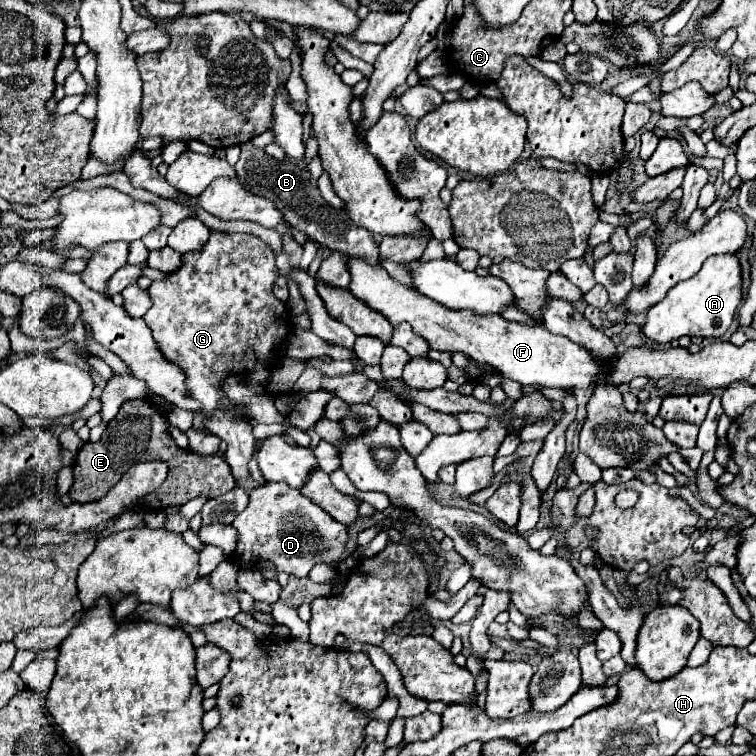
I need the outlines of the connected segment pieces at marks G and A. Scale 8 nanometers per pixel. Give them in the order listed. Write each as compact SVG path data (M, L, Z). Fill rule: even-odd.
M213 230L207 244L199 252L183 254L181 266L175 272L167 274L167 278L163 280L153 280L149 286L149 296L153 306L147 310L143 320L151 328L161 354L171 364L177 364L185 372L185 384L189 396L201 402L201 410L193 412L193 430L207 432L205 422L211 414L215 414L219 402L233 416L249 420L245 408L227 398L223 390L227 378L239 376L249 390L269 394L267 388L273 372L271 350L285 346L287 336L291 332L287 306L285 302L277 300L273 294L273 286L279 278L275 260L277 252L253 234L231 234L231 232Z
M737 254L707 258L703 268L693 278L673 286L669 294L649 310L647 322L643 326L645 336L659 344L667 344L671 338L681 336L703 336L719 340L729 330L735 310L741 304L741 284L743 276Z

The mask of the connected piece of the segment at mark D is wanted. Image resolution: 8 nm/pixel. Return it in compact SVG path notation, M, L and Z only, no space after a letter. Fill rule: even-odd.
M267 482L251 490L247 508L235 516L233 526L239 532L237 554L231 558L239 568L255 566L259 560L273 560L277 570L295 574L299 578L307 576L309 570L321 560L331 564L339 560L347 532L345 524L333 520L331 514L321 510L299 490L291 488L285 482Z

